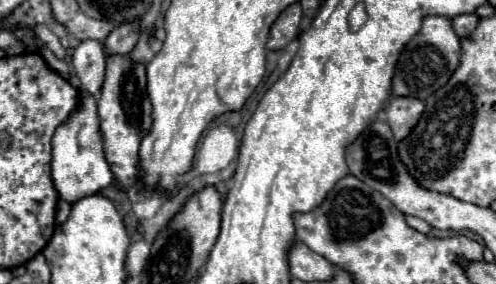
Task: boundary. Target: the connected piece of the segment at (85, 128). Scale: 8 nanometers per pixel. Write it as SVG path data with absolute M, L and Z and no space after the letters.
M81 93L79 109L63 123L53 135L53 161L51 161L51 175L59 197L67 203L75 203L79 195L95 195L111 185L113 175L103 155L103 141L99 131L99 117L97 117L97 101L91 95Z

